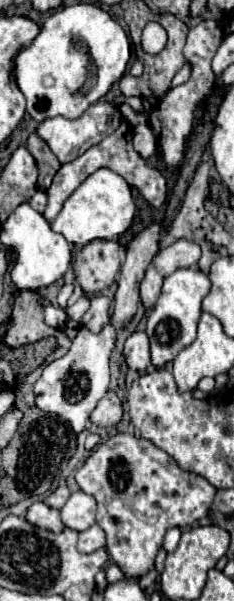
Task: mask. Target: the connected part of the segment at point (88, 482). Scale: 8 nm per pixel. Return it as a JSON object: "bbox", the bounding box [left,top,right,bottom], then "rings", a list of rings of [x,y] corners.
{"bbox":[75,434,217,576],"rings":[[[115,434],[99,444],[85,464],[77,470],[75,480],[79,488],[97,500],[97,524],[107,534],[107,552],[125,576],[143,576],[153,568],[153,560],[163,546],[163,536],[169,528],[187,528],[209,514],[217,488],[193,472],[185,472],[161,448],[145,438],[133,434]]]}

